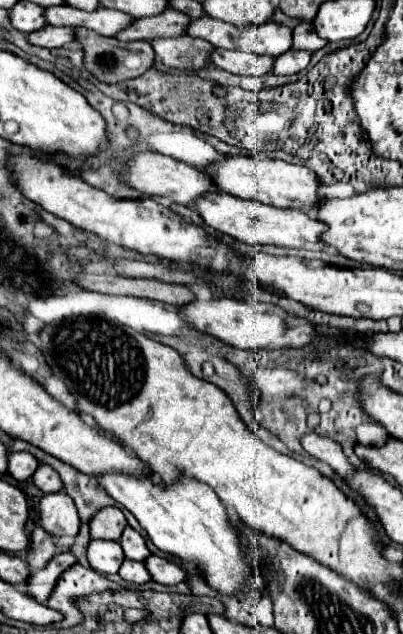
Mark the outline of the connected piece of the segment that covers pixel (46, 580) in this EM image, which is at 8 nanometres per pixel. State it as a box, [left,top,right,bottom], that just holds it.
[26,552,78,602]

